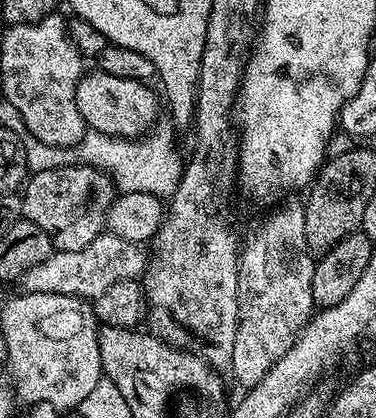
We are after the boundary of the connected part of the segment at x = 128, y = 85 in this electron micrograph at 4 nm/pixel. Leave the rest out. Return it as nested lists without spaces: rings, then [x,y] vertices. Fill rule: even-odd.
[[[99,69],[89,70],[81,75],[76,90],[78,113],[82,113],[85,124],[104,135],[132,137],[137,133],[148,133],[153,130],[152,122],[160,111],[160,103],[147,82],[130,81],[126,77],[113,77]]]

